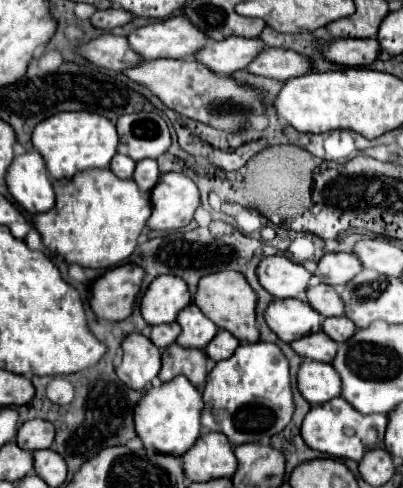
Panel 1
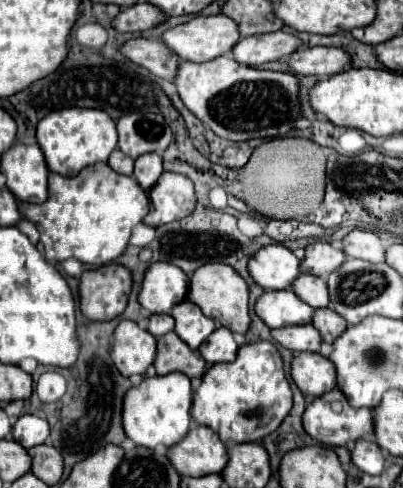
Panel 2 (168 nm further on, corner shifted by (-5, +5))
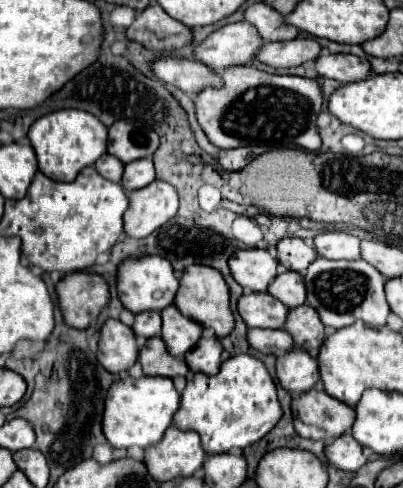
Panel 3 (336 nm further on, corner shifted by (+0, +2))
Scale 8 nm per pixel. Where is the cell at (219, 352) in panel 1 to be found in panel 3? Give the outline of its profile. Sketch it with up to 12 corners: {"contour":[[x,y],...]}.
{"contour":[[216,336],[202,338],[186,354],[192,372],[216,374],[222,344]]}

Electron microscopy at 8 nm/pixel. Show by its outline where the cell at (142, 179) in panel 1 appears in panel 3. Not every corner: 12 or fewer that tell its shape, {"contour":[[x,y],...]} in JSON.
{"contour":[[150,158],[126,164],[122,186],[126,194],[154,182]]}

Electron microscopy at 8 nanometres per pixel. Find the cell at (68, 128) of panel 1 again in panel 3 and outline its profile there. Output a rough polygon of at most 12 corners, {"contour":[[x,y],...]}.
{"contour":[[68,108],[28,138],[40,172],[72,182],[106,152],[108,128]]}

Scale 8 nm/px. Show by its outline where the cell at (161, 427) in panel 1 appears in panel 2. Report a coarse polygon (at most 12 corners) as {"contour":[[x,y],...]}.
{"contour":[[187,375],[143,379],[125,393],[123,427],[153,449],[191,427]]}

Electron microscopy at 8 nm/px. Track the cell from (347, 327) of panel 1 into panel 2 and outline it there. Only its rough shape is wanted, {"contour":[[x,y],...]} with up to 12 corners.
{"contour":[[321,307],[313,313],[325,343],[333,343],[347,323],[333,309]]}

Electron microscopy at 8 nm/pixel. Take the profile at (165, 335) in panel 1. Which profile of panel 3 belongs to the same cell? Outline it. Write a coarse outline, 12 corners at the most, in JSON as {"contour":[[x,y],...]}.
{"contour":[[160,312],[136,314],[132,330],[140,338],[160,336]]}

